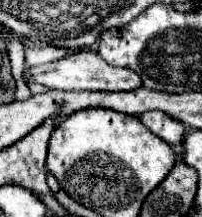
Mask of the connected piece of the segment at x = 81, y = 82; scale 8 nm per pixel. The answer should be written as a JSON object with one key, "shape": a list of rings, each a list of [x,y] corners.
{"shape":[[[77,52],[71,54],[65,60],[59,60],[55,64],[43,64],[37,68],[29,68],[27,76],[47,88],[55,88],[55,90],[103,90],[103,92],[129,92],[129,90],[137,90],[143,86],[141,78],[127,68],[113,68],[107,66],[107,62],[103,62],[103,58],[99,58],[97,52]]]}

